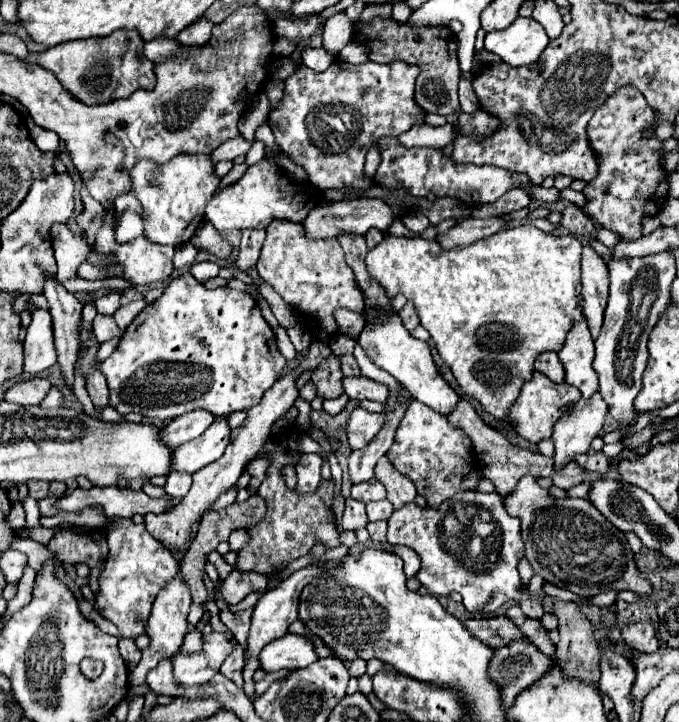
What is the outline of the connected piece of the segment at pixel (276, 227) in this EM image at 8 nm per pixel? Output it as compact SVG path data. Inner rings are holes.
M272 220L266 232L268 236L264 240L260 260L256 264L258 274L304 320L312 320L312 324L308 324L310 328L332 332L334 336L338 332L334 310L346 308L356 314L364 310L362 292L354 280L352 270L344 262L344 252L336 238L308 240L308 236L304 236L304 224L292 224L288 220Z

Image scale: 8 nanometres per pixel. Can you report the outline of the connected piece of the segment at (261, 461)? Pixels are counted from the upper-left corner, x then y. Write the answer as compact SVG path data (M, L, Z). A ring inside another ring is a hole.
M267 455L255 458L246 467L247 472L251 475L251 481L247 488L256 492L257 487L260 486L262 480L265 478L265 473L270 465L270 459Z

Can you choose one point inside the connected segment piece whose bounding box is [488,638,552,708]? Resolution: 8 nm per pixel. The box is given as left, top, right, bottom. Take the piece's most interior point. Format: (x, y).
(517, 665)

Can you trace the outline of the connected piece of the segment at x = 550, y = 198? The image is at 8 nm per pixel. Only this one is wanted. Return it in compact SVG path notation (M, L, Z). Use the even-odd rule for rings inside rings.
M536 186L536 188L532 188L532 192L530 192L530 196L532 198L536 198L536 200L542 200L542 202L556 202L558 198L560 198L560 190L558 188L544 188L544 186Z

